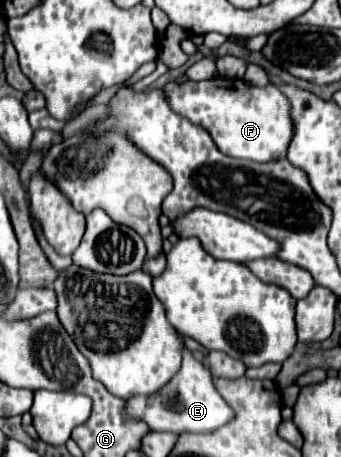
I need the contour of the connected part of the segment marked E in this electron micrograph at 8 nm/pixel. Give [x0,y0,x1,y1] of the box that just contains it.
[124,348,234,434]

